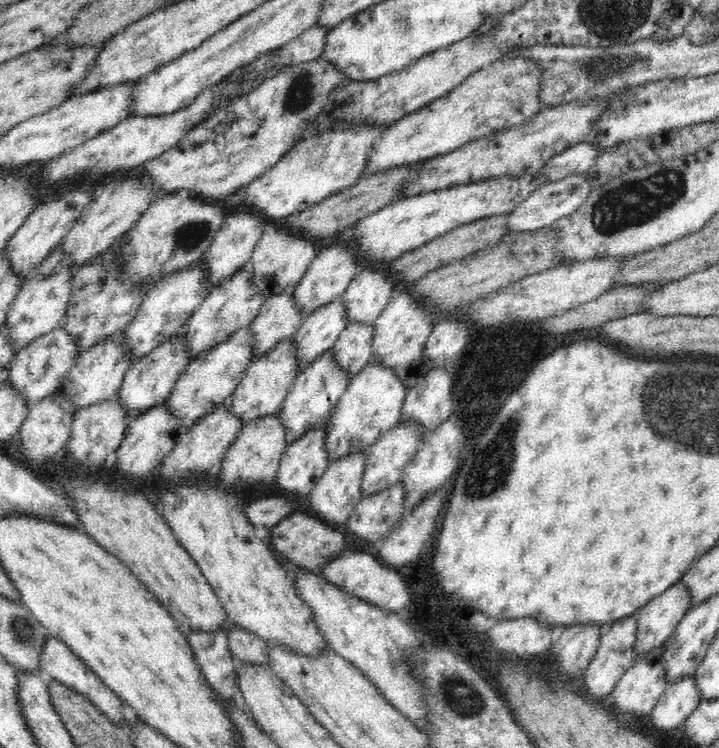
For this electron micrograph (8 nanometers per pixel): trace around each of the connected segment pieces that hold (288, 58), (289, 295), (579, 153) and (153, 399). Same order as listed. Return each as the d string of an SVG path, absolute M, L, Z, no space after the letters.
M319 24L300 33L294 40L281 46L277 52L277 59L274 61L276 71L284 66L294 66L302 62L312 62L323 54L325 47L326 33L329 29L322 28Z
M293 289L266 298L258 317L249 327L252 343L252 358L268 355L282 340L290 340L303 324L304 314L296 301Z
M585 140L553 156L540 170L544 183L556 182L568 178L570 174L584 174L591 169L604 150Z
M182 334L164 340L151 354L134 361L126 371L120 390L118 390L119 403L127 410L127 420L144 414L148 408L162 404L164 400L167 401L182 370L188 366L189 362L188 346L185 346Z

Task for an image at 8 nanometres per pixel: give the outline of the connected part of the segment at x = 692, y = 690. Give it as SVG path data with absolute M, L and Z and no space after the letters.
M684 676L665 686L663 695L651 710L648 718L658 730L672 732L680 728L700 704L701 694L693 676Z

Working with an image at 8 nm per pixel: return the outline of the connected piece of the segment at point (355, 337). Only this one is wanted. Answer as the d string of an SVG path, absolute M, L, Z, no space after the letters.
M350 324L340 333L339 339L333 346L334 359L338 367L348 375L349 381L372 361L373 331L374 325Z

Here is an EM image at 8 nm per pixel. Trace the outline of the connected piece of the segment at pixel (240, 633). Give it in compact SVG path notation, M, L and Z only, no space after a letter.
M229 622L226 628L230 650L237 662L268 664L270 653L266 641L248 630L242 630Z

